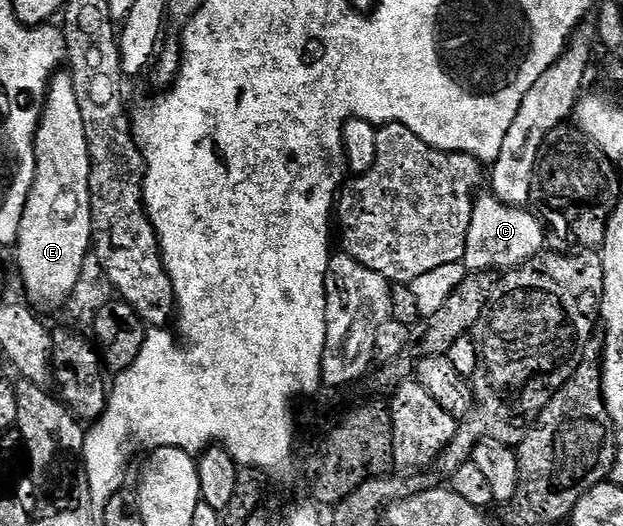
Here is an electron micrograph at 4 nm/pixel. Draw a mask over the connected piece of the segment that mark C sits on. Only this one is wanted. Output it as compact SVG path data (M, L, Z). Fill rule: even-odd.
M492 193L481 195L475 199L465 253L461 260L468 272L506 273L522 267L544 250L545 227L538 215L523 207L507 206Z

